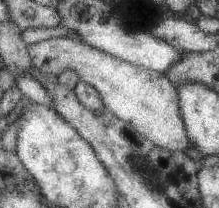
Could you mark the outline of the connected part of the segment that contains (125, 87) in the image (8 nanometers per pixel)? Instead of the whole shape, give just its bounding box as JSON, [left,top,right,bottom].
[29,38,195,154]

